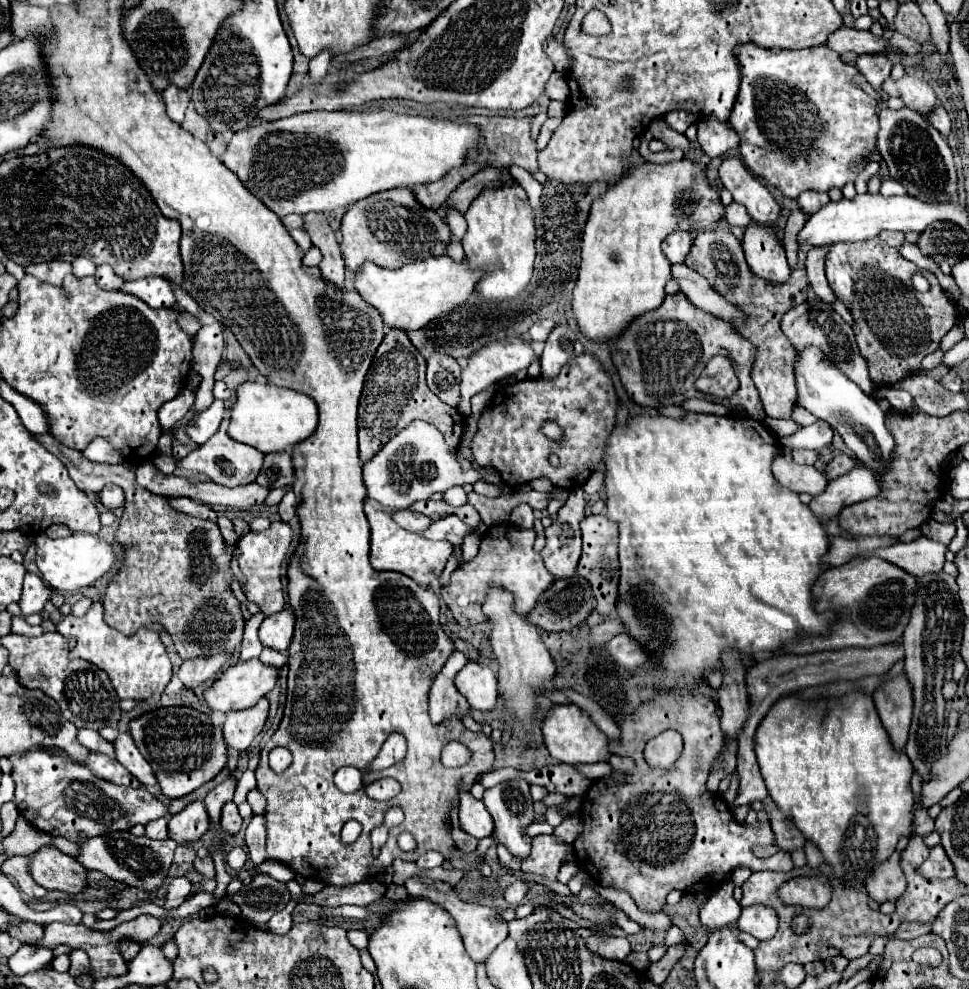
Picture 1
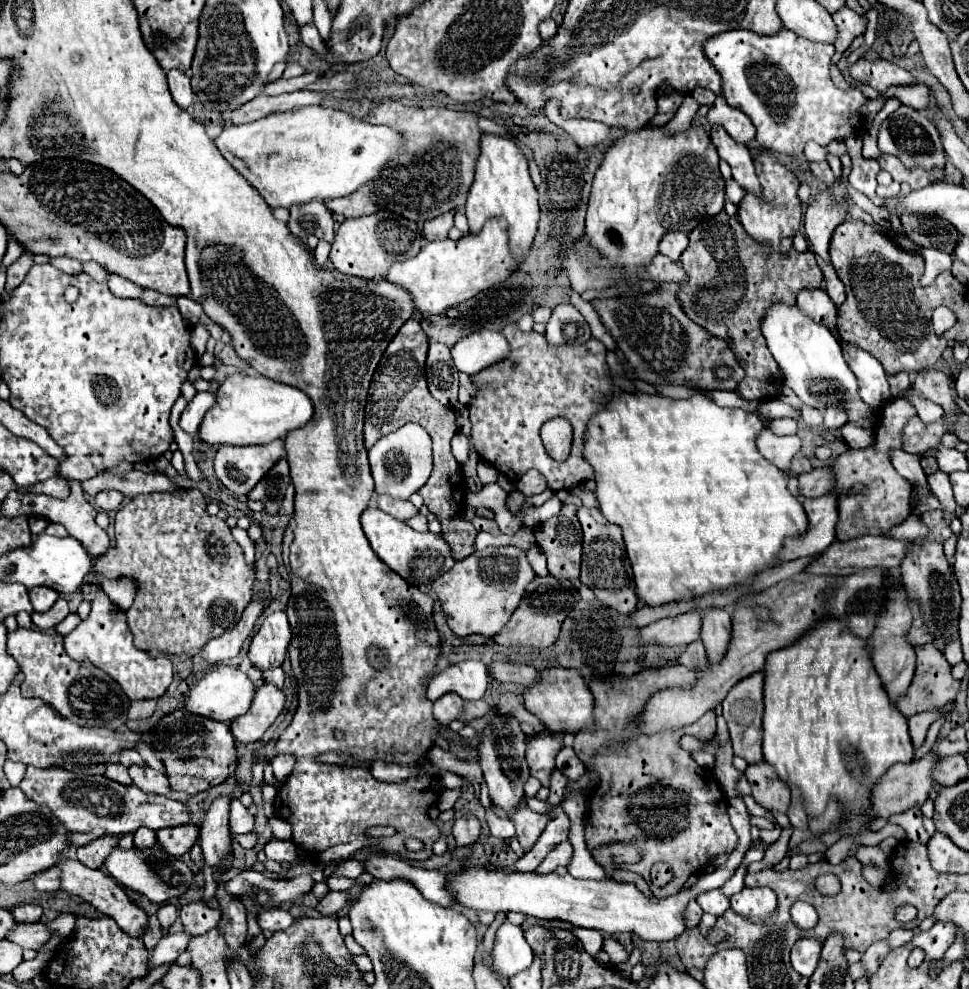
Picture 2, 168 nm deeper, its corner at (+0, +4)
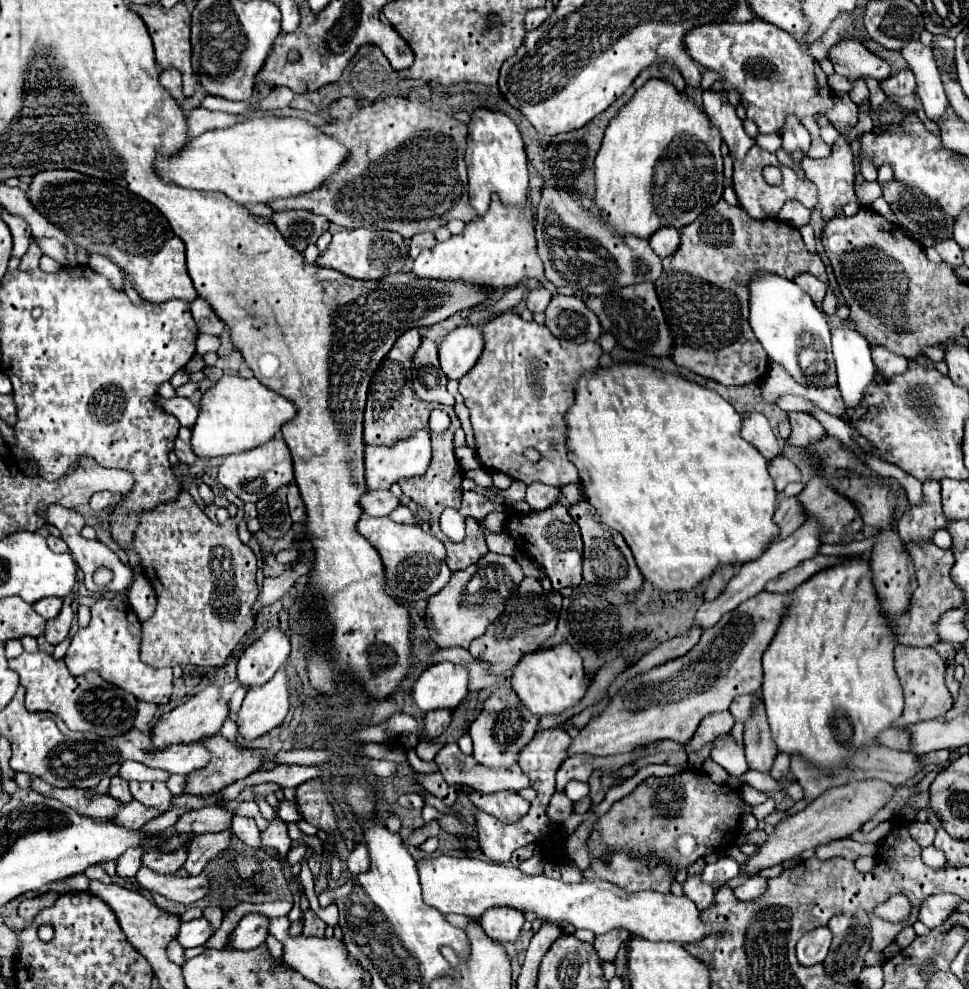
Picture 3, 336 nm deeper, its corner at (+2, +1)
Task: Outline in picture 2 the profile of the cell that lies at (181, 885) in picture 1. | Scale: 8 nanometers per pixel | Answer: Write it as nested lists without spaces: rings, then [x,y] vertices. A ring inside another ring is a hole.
[[[165,903],[159,911],[157,911],[157,917],[161,921],[161,927],[167,929],[175,919],[177,919],[177,907],[171,905],[171,903]]]

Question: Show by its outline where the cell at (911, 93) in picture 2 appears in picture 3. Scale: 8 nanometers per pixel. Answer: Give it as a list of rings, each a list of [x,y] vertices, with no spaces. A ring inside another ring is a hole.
[[[907,68],[905,70],[899,70],[893,78],[881,82],[881,90],[887,96],[907,96],[907,94],[913,94],[915,88],[917,88],[915,76]]]

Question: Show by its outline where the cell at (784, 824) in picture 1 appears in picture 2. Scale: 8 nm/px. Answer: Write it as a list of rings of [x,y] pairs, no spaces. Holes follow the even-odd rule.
[[[763,761],[761,765],[749,765],[745,771],[745,777],[751,783],[751,795],[769,811],[787,813],[789,811],[789,789],[771,773],[771,767]]]

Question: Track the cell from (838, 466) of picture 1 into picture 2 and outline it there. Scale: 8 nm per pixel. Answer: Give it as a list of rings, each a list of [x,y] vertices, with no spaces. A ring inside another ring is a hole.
[[[829,465],[799,475],[799,489],[803,497],[819,497],[831,491],[833,485],[835,485],[835,473],[833,467]]]

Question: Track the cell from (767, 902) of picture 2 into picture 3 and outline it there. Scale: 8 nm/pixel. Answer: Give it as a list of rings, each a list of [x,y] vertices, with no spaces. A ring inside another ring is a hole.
[[[753,876],[753,878],[745,880],[743,884],[739,884],[733,892],[739,900],[749,902],[749,900],[757,900],[759,896],[763,896],[765,890],[767,890],[767,880],[761,876]]]

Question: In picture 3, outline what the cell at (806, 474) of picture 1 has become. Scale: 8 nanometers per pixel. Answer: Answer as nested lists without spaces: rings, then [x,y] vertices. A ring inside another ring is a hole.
[[[745,412],[743,416],[743,426],[741,426],[741,436],[753,444],[767,460],[773,460],[775,456],[781,454],[779,442],[775,438],[775,434],[771,432],[769,420],[759,414],[759,412]]]

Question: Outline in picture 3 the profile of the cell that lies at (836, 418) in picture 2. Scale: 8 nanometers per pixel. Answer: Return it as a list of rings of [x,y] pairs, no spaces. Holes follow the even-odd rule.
[[[839,326],[831,330],[831,344],[843,400],[845,404],[855,406],[861,402],[865,388],[875,376],[869,342],[857,330],[849,326]]]

